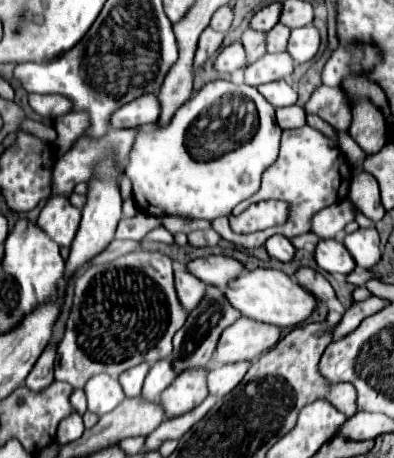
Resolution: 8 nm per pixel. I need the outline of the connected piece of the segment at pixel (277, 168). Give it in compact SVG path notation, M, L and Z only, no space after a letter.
M304 125L300 129L288 129L288 131L282 131L280 155L278 155L276 163L272 167L268 167L268 171L264 171L260 191L256 195L252 195L252 199L246 199L244 203L238 203L232 211L232 215L240 215L250 203L266 201L266 199L282 199L282 201L288 201L288 205L290 205L288 221L280 227L270 227L270 229L258 231L254 235L236 235L230 229L228 217L220 217L220 219L212 221L212 227L216 229L216 233L222 239L226 239L234 245L262 247L264 241L272 235L294 237L294 235L300 235L300 233L308 233L312 215L316 211L332 205L332 203L342 201L348 195L348 187L350 187L350 167L344 161L340 149L328 137L324 137L320 131L316 131L308 125Z

